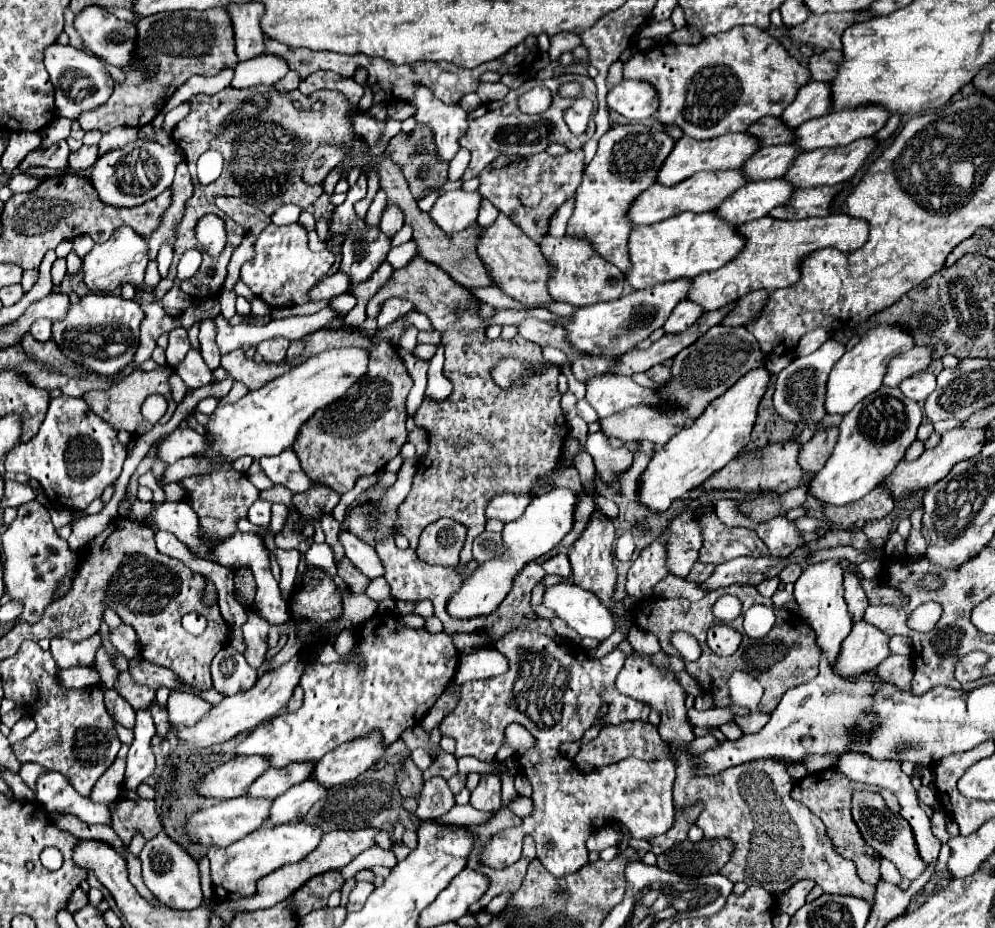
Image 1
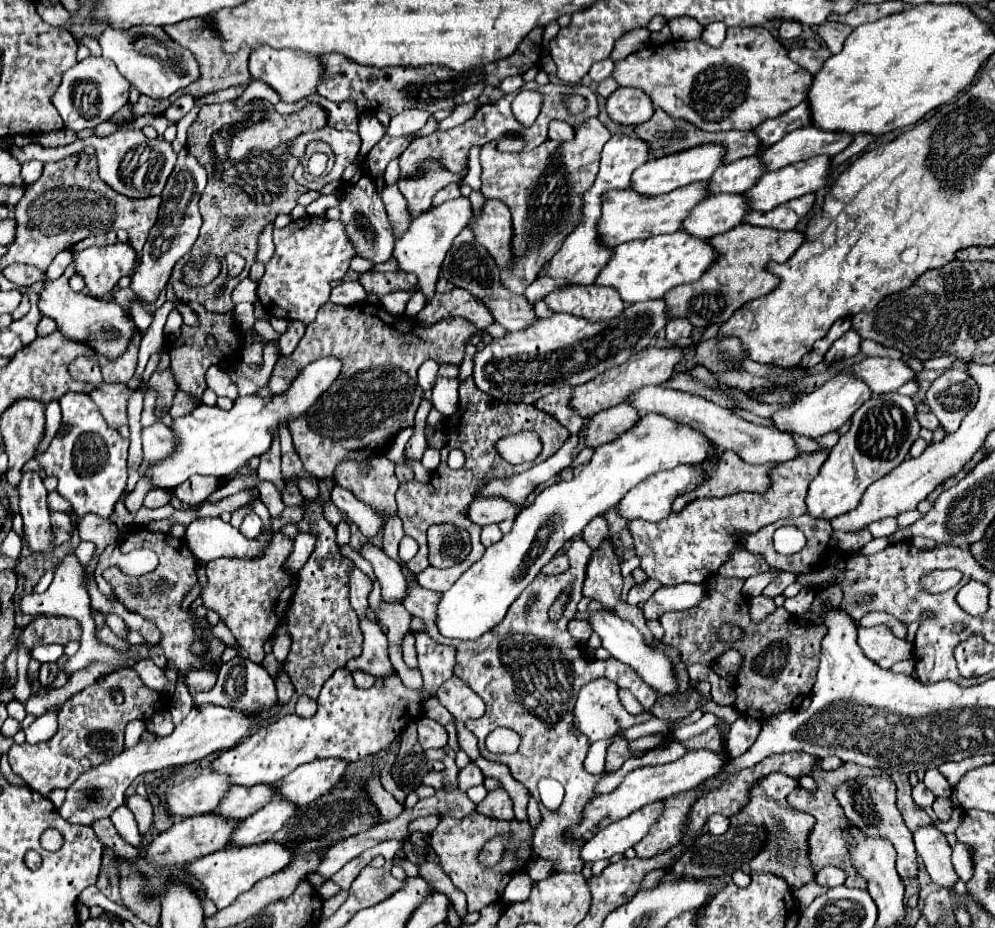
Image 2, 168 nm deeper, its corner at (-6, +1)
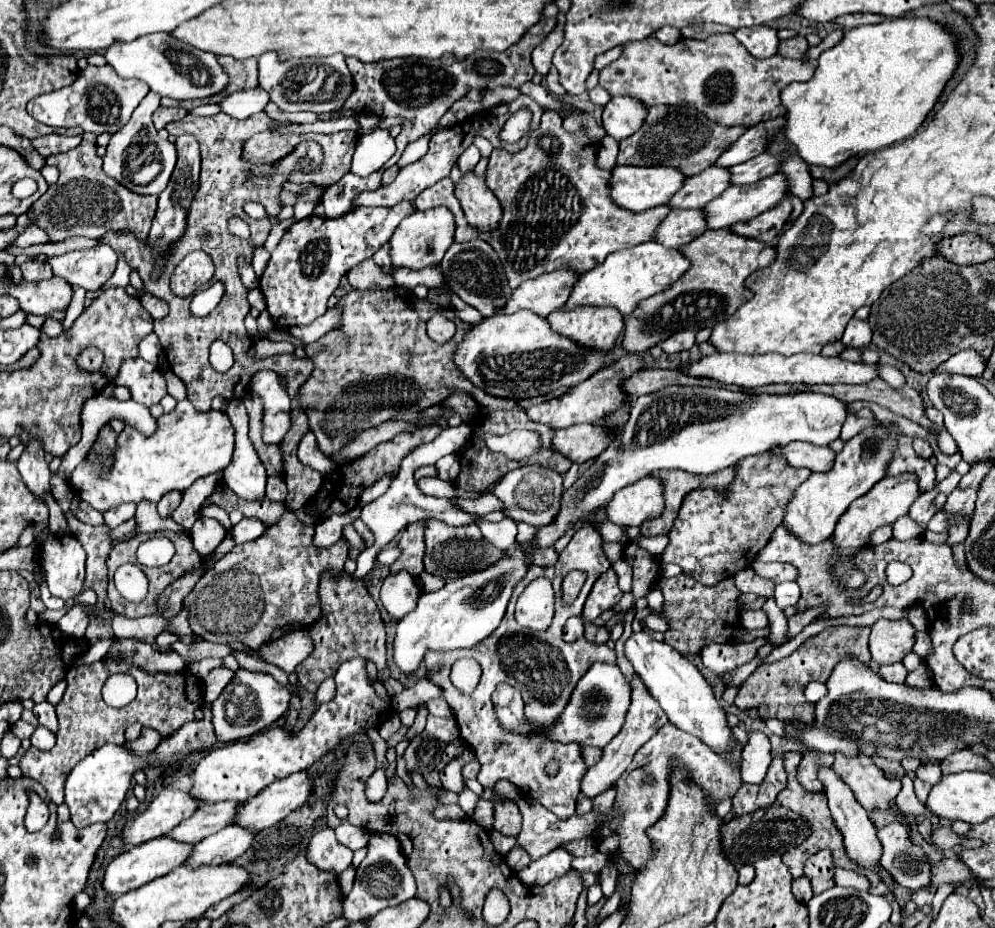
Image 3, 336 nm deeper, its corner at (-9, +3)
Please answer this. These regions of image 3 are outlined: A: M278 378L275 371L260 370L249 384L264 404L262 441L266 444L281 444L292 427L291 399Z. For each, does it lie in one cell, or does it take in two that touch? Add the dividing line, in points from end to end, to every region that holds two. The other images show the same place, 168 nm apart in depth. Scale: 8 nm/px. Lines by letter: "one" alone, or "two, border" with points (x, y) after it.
A: one

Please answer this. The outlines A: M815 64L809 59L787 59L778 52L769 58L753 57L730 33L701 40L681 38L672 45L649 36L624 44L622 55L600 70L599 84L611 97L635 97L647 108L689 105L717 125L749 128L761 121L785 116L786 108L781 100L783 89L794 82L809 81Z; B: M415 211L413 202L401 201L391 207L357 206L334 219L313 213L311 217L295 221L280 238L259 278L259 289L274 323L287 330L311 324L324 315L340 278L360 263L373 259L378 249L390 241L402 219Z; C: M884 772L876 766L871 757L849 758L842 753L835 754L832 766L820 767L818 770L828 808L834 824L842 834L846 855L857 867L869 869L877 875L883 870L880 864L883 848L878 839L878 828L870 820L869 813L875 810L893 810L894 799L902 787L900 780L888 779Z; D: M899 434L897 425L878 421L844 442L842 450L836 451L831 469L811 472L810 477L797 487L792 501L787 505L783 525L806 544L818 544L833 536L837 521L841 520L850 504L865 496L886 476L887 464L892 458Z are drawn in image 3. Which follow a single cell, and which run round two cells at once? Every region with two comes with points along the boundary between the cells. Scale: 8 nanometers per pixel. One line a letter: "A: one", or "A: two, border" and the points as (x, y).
A: one
B: one
C: two, border (831, 766), (850, 790), (855, 800), (868, 813)
D: one

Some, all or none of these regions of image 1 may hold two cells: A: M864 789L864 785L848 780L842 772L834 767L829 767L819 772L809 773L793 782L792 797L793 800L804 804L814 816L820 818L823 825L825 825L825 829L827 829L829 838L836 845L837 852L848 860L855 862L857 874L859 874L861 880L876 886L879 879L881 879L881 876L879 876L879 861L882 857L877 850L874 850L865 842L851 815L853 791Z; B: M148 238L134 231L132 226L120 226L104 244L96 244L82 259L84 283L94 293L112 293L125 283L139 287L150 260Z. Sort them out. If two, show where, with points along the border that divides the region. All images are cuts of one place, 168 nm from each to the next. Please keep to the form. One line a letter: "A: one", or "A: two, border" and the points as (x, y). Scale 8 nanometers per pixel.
A: one
B: one

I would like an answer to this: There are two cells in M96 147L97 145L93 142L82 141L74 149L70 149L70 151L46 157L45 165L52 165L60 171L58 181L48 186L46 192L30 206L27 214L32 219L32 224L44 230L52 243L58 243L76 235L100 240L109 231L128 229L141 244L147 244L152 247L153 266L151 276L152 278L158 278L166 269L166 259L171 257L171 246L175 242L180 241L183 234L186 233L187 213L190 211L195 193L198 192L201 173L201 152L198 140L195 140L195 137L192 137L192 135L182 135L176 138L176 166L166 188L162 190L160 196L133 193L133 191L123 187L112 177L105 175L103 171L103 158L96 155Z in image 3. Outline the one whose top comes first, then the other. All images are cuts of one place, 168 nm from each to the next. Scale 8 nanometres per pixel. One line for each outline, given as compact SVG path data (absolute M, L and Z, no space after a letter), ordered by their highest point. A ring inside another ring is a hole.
M182 135L176 138L177 162L168 180L166 188L162 190L157 200L157 211L152 220L152 226L148 234L147 245L152 247L153 266L152 278L160 277L166 269L166 259L171 257L171 246L182 239L187 228L187 213L190 211L195 193L199 188L199 177L201 173L201 152L198 140L192 135Z
M82 141L70 151L45 158L45 165L57 167L60 174L58 181L49 185L27 211L32 224L44 230L52 243L76 235L100 240L109 231L128 229L141 244L147 244L158 196L133 193L105 175L103 158L96 155L96 147L93 142Z

